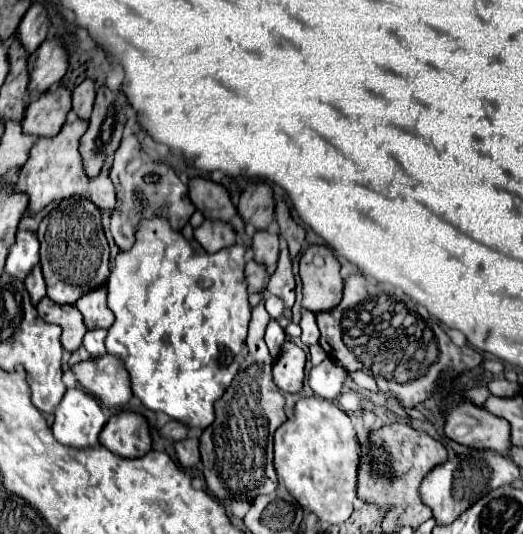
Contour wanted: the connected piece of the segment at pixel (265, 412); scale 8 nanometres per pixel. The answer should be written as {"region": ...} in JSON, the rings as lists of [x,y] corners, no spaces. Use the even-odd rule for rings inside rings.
{"region":[[[264,300],[252,308],[248,332],[248,360],[240,370],[240,384],[232,382],[226,394],[216,402],[216,420],[202,432],[200,454],[204,464],[204,478],[210,492],[218,500],[246,500],[272,494],[278,488],[278,478],[272,466],[272,440],[276,428],[286,420],[284,396],[272,382],[272,356],[264,344],[264,330],[270,322],[264,310]]]}

